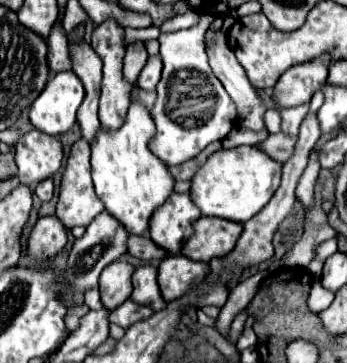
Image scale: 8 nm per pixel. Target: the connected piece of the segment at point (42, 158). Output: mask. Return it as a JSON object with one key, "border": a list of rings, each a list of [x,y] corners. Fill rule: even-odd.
{"border":[[[32,129],[16,143],[18,179],[28,187],[36,187],[40,181],[52,177],[62,163],[62,145],[58,137],[38,133]]]}

